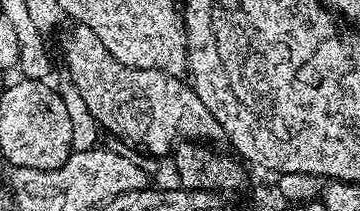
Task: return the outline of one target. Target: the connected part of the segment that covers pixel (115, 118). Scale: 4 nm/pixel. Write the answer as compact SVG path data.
M75 23L74 29L66 36L62 48L66 54L66 72L69 83L78 87L80 95L84 98L88 109L92 112L92 117L98 123L99 129L103 133L111 132L114 136L119 136L122 140L127 140L130 144L143 144L145 151L155 158L169 157L175 144L182 142L218 142L223 139L222 127L216 118L200 102L200 98L195 94L193 87L185 79L177 76L169 76L160 70L140 70L132 66L124 66L112 54L108 54L108 46L88 30L88 26Z

